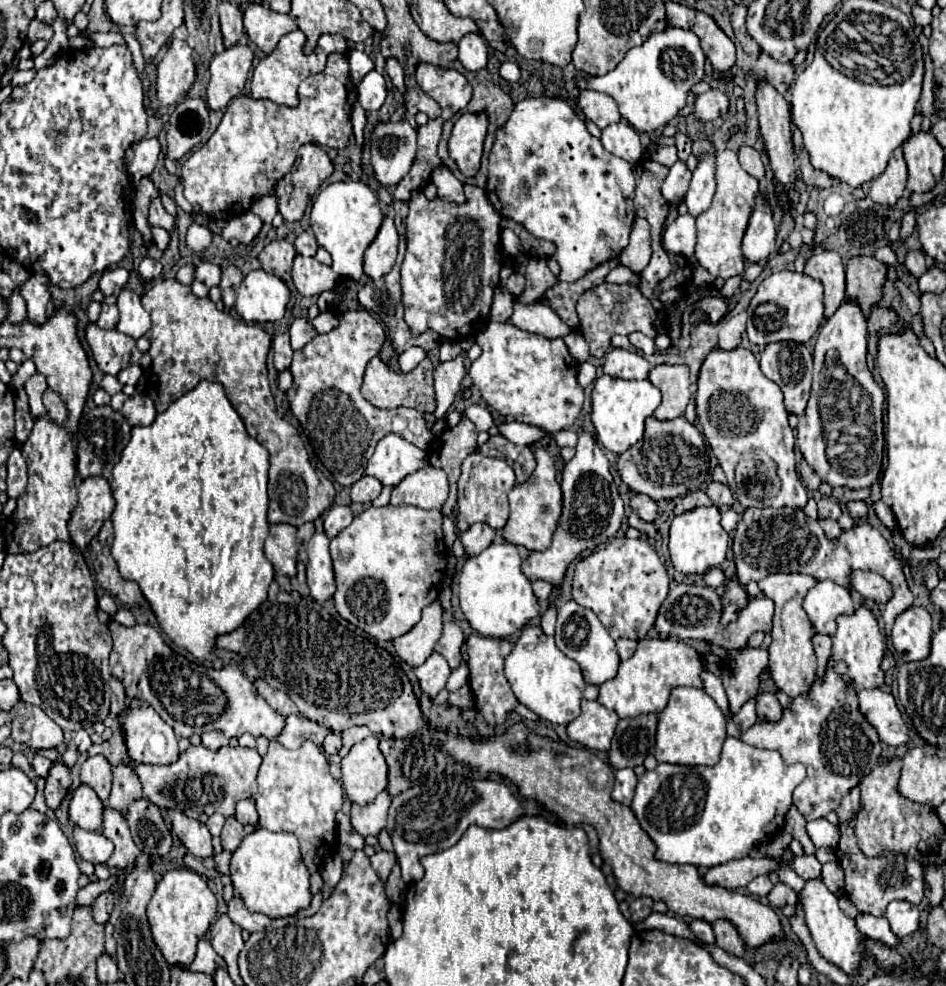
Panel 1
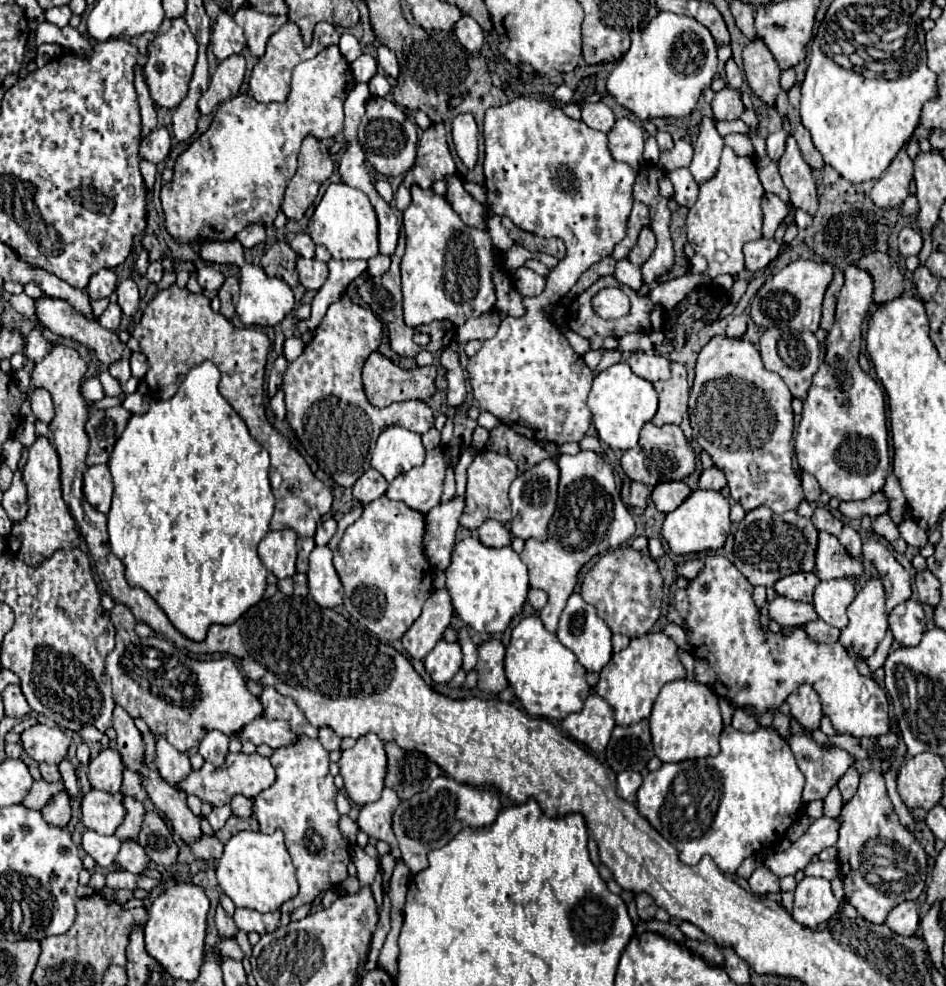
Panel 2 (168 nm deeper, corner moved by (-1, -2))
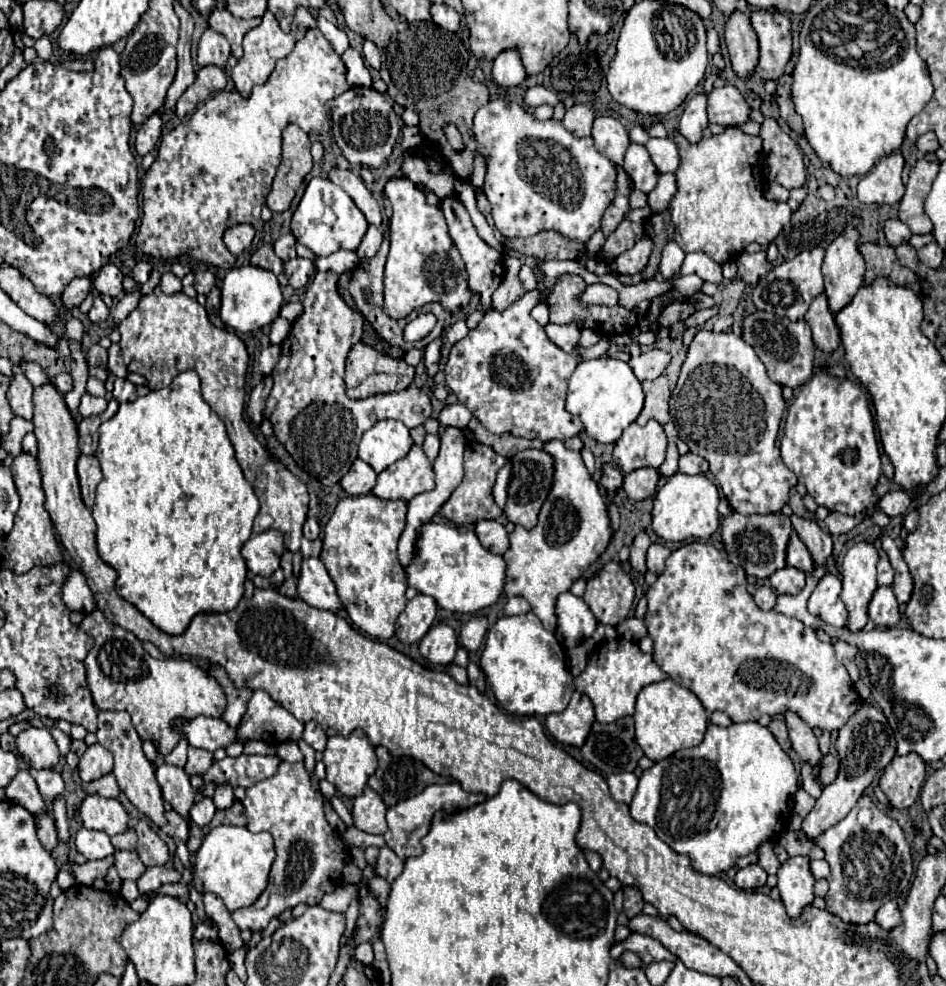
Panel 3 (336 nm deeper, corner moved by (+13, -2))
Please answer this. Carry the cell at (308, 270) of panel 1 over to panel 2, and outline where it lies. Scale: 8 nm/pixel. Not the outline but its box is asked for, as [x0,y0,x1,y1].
[297,257,329,291]

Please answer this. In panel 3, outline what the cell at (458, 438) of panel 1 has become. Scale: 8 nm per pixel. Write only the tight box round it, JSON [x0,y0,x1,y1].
[425,339,441,377]

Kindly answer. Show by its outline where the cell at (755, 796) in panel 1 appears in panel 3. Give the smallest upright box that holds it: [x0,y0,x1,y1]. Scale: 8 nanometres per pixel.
[631,723,799,875]

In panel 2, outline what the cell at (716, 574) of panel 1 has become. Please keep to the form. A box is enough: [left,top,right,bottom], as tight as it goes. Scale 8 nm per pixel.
[677,559,703,579]

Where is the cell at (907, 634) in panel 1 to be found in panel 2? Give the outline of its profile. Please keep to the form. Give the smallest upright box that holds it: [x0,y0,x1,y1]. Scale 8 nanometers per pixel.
[889,599,927,647]

